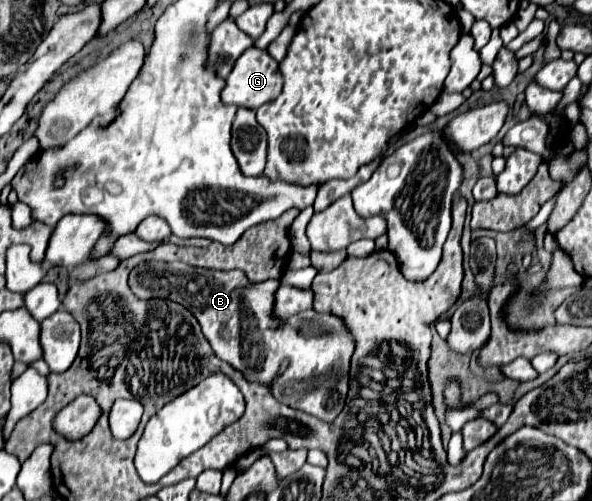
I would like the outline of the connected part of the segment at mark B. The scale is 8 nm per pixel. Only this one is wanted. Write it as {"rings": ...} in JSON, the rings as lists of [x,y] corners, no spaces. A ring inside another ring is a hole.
{"rings":[[[144,261],[136,265],[130,271],[130,289],[140,299],[172,299],[176,303],[182,303],[202,325],[202,333],[212,345],[212,351],[218,359],[230,363],[234,369],[242,371],[248,381],[258,383],[270,383],[276,371],[280,371],[280,379],[276,385],[272,385],[274,397],[292,407],[300,409],[304,413],[310,413],[322,421],[332,423],[340,409],[344,409],[346,397],[348,397],[348,385],[350,385],[350,359],[354,353],[354,337],[348,333],[348,327],[344,325],[342,317],[330,315],[330,313],[316,313],[306,311],[298,313],[286,321],[272,321],[270,311],[274,303],[274,293],[278,289],[278,279],[268,279],[262,283],[252,283],[246,279],[242,271],[214,271],[214,269],[198,269],[190,267],[186,263],[160,263],[160,261]],[[222,327],[230,329],[230,339],[224,341],[220,337]]]}

